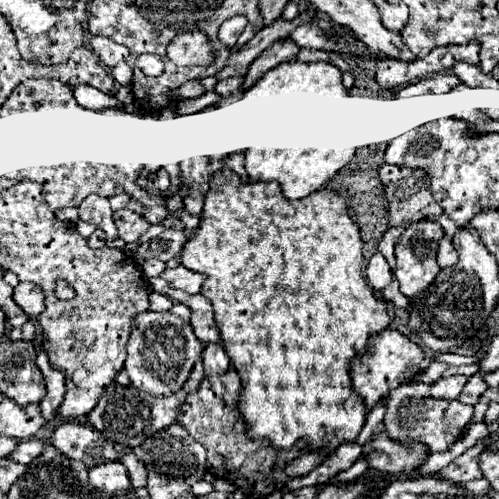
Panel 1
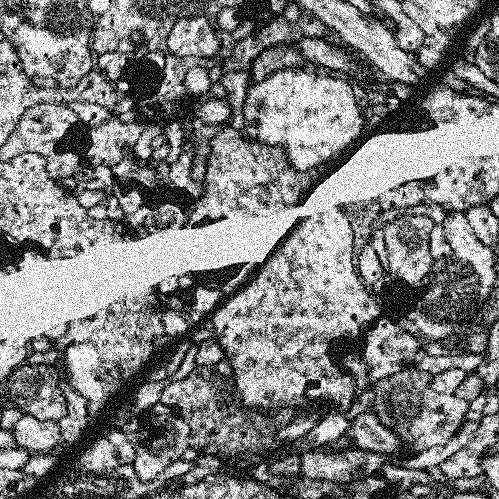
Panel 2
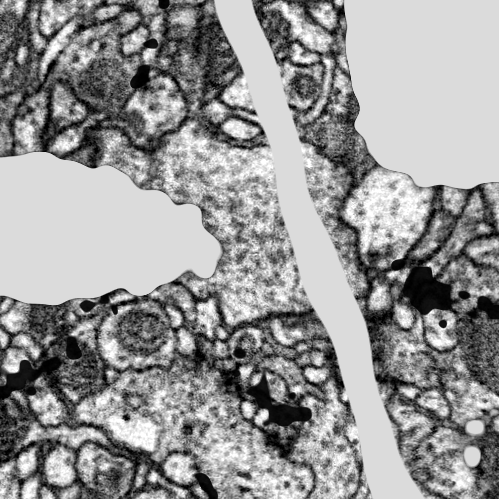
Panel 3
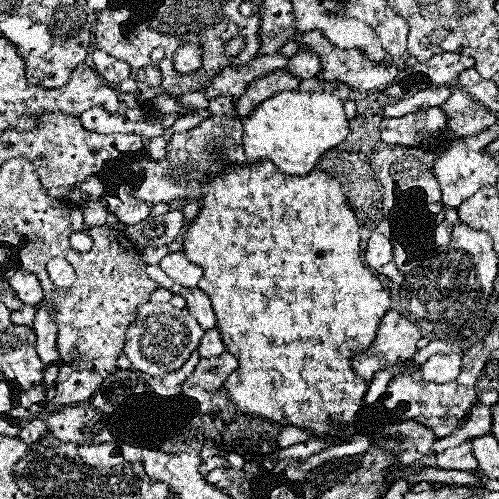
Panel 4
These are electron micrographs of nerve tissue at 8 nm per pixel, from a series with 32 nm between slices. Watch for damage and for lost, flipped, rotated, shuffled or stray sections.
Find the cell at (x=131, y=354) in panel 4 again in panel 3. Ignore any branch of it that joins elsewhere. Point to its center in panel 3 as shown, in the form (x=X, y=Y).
(x=135, y=335)

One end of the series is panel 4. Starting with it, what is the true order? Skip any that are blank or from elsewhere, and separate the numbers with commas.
4, 1, 2, 3

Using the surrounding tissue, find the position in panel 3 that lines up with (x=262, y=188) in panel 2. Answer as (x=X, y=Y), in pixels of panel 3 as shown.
(x=282, y=259)

